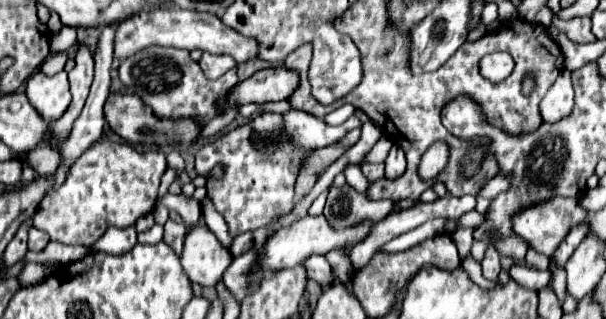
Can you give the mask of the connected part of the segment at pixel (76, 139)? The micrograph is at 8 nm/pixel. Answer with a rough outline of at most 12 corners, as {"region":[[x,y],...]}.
{"region":[[102,29],[96,75],[80,117],[62,145],[64,163],[48,177],[60,187],[68,167],[102,137],[102,105],[110,95],[114,29]]}

